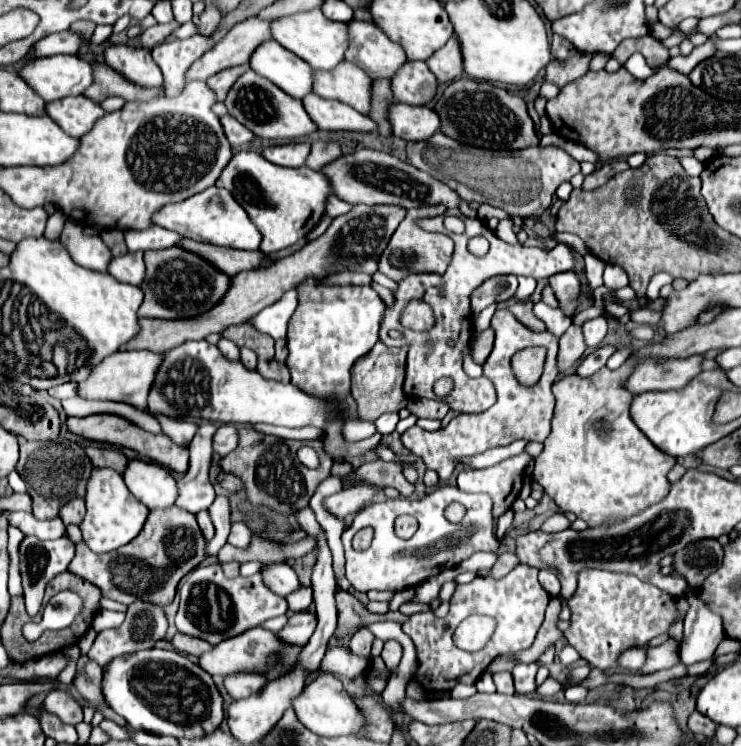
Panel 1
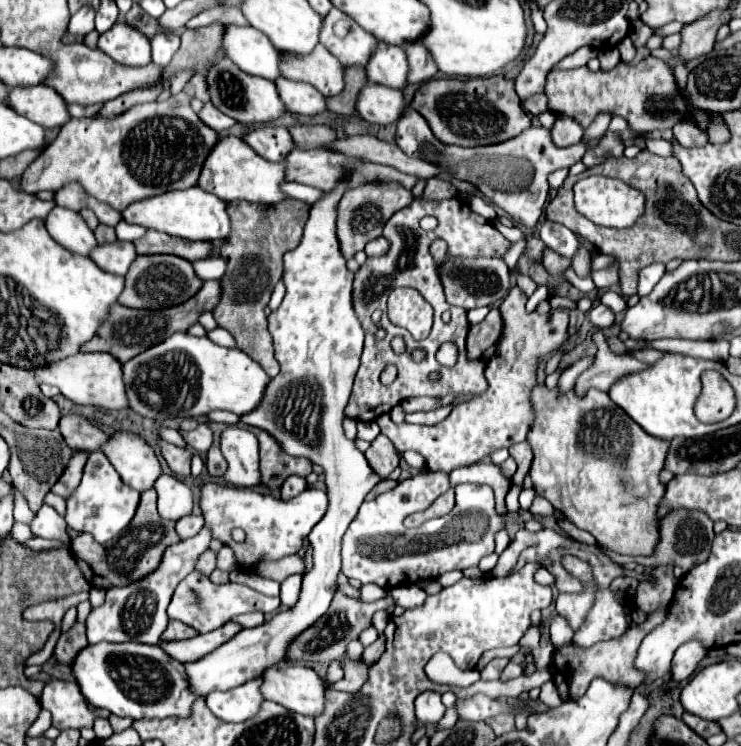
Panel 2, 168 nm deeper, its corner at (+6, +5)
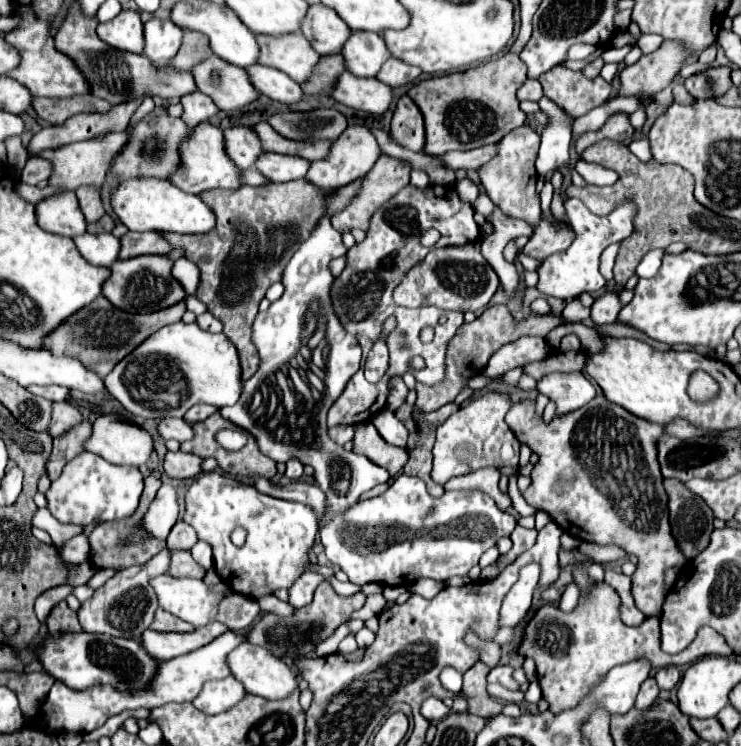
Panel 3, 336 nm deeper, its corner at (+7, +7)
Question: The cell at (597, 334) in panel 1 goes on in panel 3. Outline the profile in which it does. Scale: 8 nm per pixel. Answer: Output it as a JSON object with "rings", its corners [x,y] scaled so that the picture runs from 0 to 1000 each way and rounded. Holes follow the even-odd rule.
{"rings":[[[818,391],[807,397],[796,413],[796,424],[804,434],[826,434],[834,426],[834,418],[839,416],[839,405],[831,391]]]}

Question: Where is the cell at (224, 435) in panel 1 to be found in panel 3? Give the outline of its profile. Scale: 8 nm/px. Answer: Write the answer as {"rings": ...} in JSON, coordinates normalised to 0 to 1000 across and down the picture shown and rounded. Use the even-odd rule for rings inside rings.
{"rings":[[[219,560],[216,568],[213,568],[213,582],[221,590],[232,587],[232,590],[240,590],[240,592],[251,592],[251,590],[262,587],[259,571],[246,560]]]}

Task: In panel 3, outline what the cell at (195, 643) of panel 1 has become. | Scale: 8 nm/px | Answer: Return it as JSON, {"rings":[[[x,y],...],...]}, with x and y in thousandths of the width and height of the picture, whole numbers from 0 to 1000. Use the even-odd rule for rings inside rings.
{"rings":[[[216,818],[213,823],[208,823],[208,834],[202,836],[202,842],[211,847],[259,847],[262,845],[259,836],[232,826],[224,818]]]}

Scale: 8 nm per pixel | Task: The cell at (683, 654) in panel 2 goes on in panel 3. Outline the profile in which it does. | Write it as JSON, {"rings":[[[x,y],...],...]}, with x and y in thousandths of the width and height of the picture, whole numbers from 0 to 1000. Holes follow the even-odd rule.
{"rings":[[[891,895],[885,901],[885,912],[891,925],[907,925],[918,914],[918,901],[915,895]]]}

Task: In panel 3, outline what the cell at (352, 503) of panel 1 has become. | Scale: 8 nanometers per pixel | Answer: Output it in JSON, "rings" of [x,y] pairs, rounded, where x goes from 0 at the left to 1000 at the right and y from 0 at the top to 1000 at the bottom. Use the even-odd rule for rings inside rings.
{"rings":[[[275,633],[270,635],[256,651],[248,665],[251,684],[246,697],[256,702],[267,721],[281,727],[289,735],[289,764],[300,775],[305,786],[310,786],[318,796],[337,799],[340,804],[348,804],[354,799],[364,799],[378,788],[391,788],[418,756],[416,737],[424,729],[424,718],[429,713],[429,697],[418,678],[408,673],[389,673],[378,668],[367,668],[362,662],[351,662],[337,649],[324,649],[318,641],[297,635],[297,633]],[[316,708],[332,710],[332,729],[327,735],[318,735],[310,727],[310,716]]]}

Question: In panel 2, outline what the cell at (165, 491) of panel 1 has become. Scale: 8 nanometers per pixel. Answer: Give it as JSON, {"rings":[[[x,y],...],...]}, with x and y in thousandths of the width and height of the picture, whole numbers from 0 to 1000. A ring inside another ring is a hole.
{"rings":[[[155,579],[147,592],[139,595],[139,609],[155,625],[163,643],[185,660],[206,654],[217,638],[217,622],[206,601],[182,582]]]}

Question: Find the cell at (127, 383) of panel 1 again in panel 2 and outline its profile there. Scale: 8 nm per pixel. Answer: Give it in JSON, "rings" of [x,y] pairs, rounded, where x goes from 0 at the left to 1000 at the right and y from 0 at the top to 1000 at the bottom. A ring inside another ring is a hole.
{"rings":[[[109,472],[96,480],[82,483],[82,485],[72,485],[61,493],[47,496],[47,504],[61,515],[77,517],[82,523],[82,528],[90,531],[101,542],[123,542],[123,544],[150,547],[150,550],[174,547],[171,528],[166,520],[166,488],[155,480],[155,475]]]}

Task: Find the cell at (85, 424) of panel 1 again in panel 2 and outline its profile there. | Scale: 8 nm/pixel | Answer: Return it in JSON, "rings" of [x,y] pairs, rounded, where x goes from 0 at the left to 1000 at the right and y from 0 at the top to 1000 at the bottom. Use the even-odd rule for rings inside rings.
{"rings":[[[215,590],[215,598],[217,598],[217,609],[225,617],[228,627],[233,630],[233,635],[239,635],[239,638],[255,638],[258,635],[258,630],[255,630],[258,609],[260,609],[258,601],[239,601],[223,590]]]}

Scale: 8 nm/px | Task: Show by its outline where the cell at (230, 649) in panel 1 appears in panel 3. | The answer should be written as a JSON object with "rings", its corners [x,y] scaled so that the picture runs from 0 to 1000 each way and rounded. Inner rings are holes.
{"rings":[[[297,834],[289,836],[278,836],[278,842],[265,842],[262,847],[254,850],[238,850],[238,847],[227,847],[227,850],[216,850],[208,845],[197,845],[192,850],[192,869],[197,869],[197,874],[202,874],[202,879],[208,879],[208,885],[229,885],[238,882],[248,874],[259,874],[270,866],[283,863],[291,853],[302,850],[308,842]]]}

